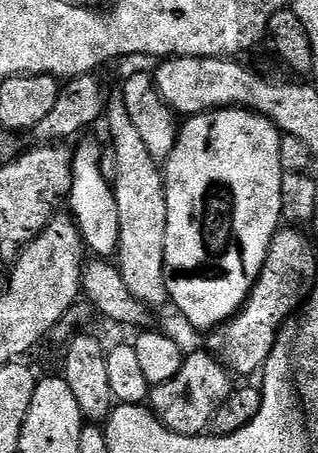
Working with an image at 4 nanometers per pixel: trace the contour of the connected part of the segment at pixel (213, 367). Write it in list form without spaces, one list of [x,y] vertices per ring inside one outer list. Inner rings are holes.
[[[190,352],[185,358],[183,367],[179,367],[179,375],[171,379],[166,385],[154,385],[149,390],[148,408],[153,410],[154,415],[179,435],[196,437],[204,434],[209,428],[211,415],[223,407],[223,403],[235,388],[235,381],[228,369],[221,362],[213,358],[212,353]]]

